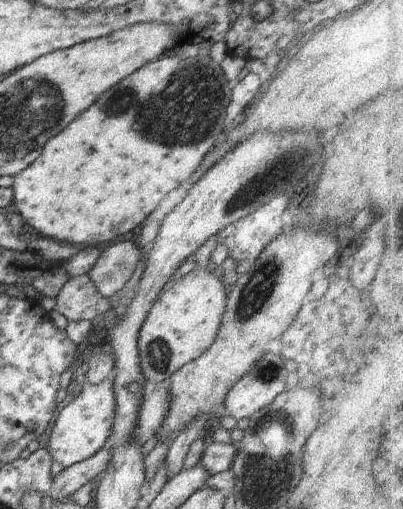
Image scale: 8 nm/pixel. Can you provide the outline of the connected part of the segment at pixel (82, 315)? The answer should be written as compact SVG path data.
M88 274L73 276L61 288L56 297L54 310L70 322L95 319L110 308L106 298L93 283Z

